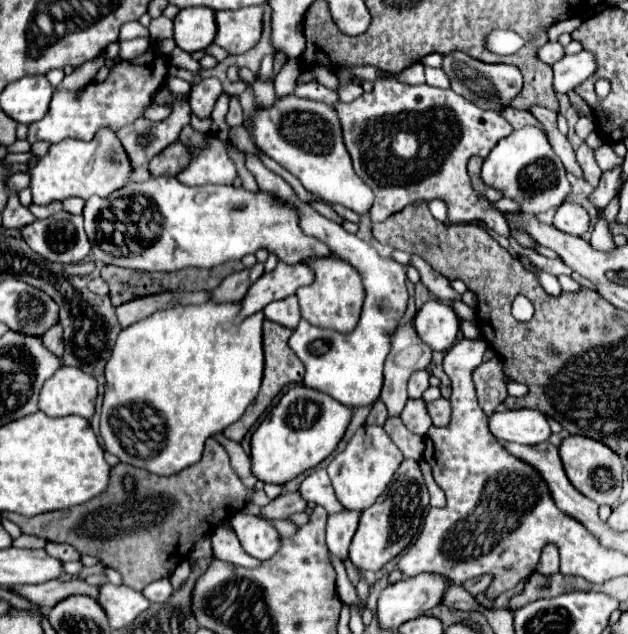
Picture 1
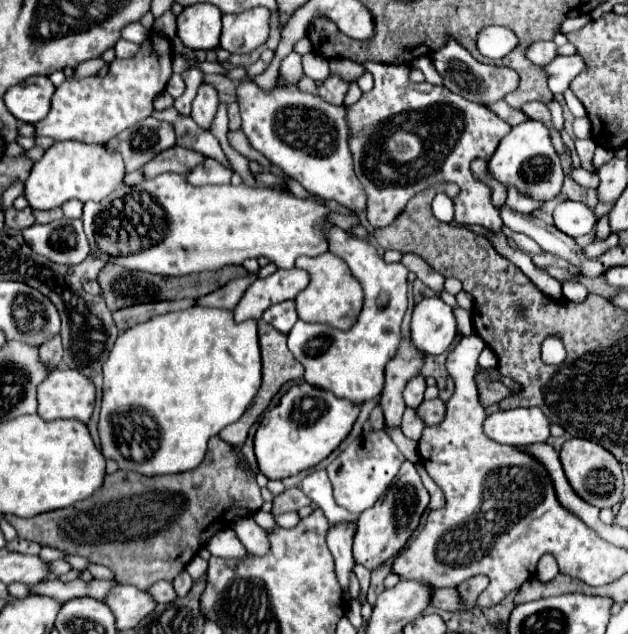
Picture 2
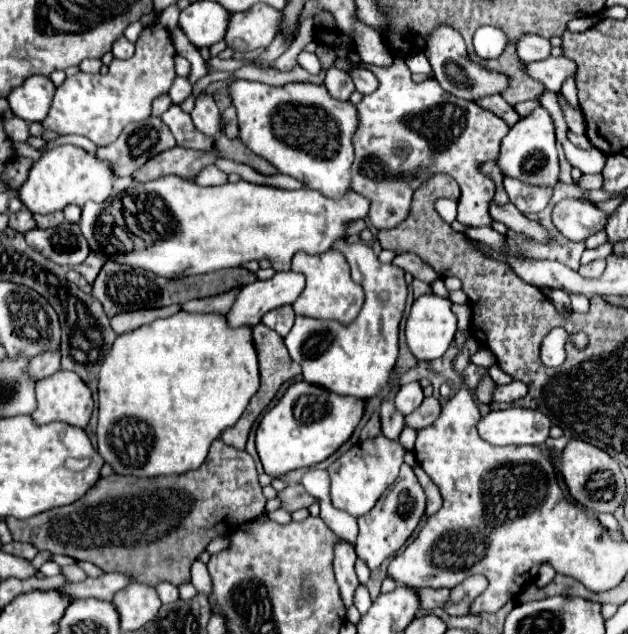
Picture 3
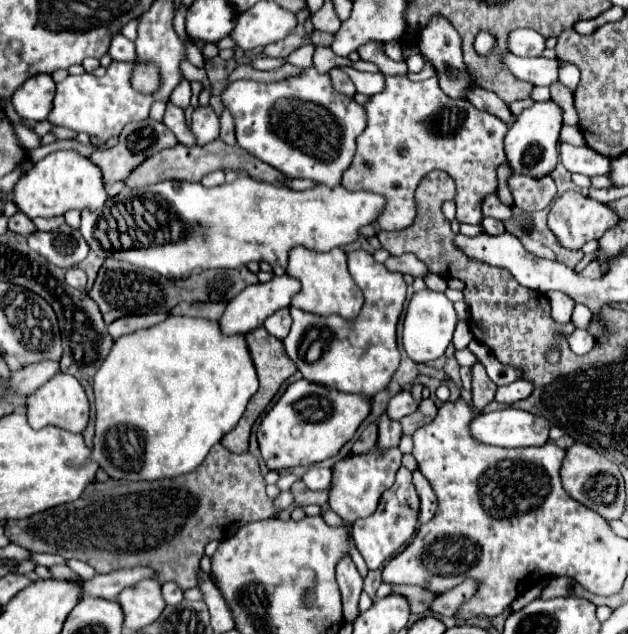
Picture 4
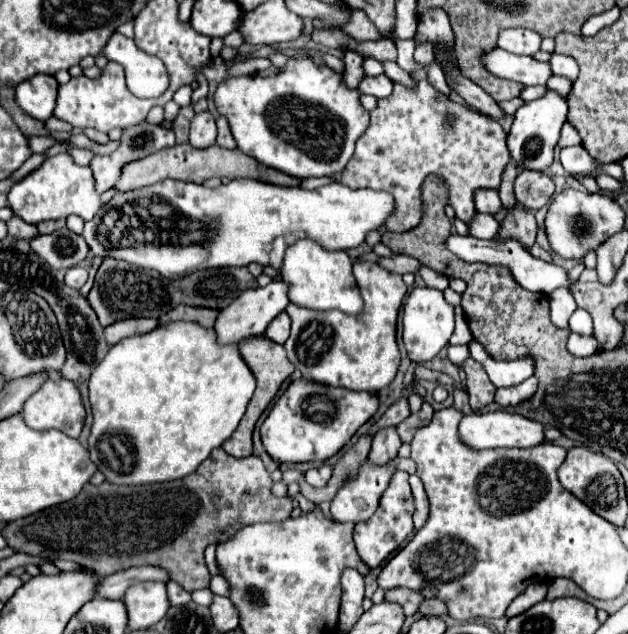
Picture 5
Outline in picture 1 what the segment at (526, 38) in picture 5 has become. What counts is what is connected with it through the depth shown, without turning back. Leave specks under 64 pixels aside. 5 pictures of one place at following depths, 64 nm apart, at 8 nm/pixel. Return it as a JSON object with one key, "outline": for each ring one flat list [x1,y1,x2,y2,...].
{"outline":[[548,42,542,48,538,48,538,52,536,52,536,58,542,60,544,64,554,64,562,56,564,56,564,46,560,46,558,42]]}

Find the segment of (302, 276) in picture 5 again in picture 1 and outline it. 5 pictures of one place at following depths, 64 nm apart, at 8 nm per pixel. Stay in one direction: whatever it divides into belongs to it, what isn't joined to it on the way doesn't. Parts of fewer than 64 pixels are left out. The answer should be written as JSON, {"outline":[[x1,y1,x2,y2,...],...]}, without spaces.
{"outline":[[338,256,310,258,308,266,312,268,316,280,310,286,304,286,296,292,302,318,320,328,332,328,342,334,352,332,360,318,362,300,364,300,364,288,362,288,360,274,350,264,340,260]]}

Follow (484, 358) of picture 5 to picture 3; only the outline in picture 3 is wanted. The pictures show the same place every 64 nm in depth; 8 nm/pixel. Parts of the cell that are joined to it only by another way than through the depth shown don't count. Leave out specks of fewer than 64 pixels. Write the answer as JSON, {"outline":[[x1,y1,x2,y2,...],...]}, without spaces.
{"outline":[[492,364,492,366,488,368,488,374,490,374,490,378,492,378,496,384,510,384,510,382,512,382,512,376,508,376,506,372,502,372,498,364]]}

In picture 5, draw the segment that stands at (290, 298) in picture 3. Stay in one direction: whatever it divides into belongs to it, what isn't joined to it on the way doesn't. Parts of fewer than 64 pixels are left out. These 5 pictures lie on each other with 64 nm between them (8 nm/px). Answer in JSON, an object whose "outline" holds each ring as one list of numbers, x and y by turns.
{"outline":[[272,280,264,288,254,288,242,292,228,308,218,312,214,332,218,344,238,344,248,336,264,336,268,324,288,306,288,284,282,280]]}

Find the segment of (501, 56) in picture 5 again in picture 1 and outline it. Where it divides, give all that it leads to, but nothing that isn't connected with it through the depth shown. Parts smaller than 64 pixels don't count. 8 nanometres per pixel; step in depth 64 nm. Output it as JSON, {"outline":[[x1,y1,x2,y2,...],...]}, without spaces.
{"outline":[[582,50,574,56,562,56,562,60,552,64,552,70,554,70,554,82,552,82,554,90,558,94,566,94,594,74,596,62,590,52]]}

